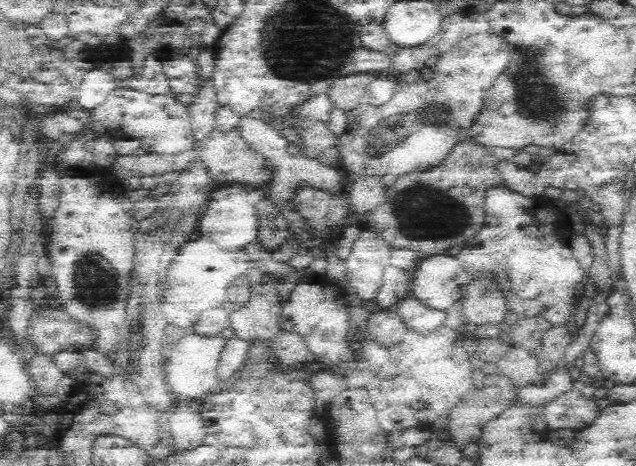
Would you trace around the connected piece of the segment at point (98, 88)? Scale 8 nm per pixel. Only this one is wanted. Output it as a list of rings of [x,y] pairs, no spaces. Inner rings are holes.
[[[92,69],[86,72],[81,84],[76,89],[77,99],[75,107],[92,111],[110,95],[118,81],[114,75],[104,69]]]

